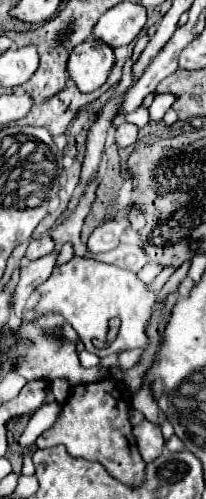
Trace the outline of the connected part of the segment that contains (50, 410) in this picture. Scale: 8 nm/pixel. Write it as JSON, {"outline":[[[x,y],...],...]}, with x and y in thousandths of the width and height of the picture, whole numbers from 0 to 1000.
{"outline":[[[238,806],[238,810],[209,810],[141,842],[121,866],[102,870],[92,878],[92,894],[131,898],[131,894],[160,894],[170,890],[170,878],[189,870],[209,870],[209,862],[238,862],[257,850],[267,850],[267,838],[286,834],[296,826],[296,814],[277,806]]]}

